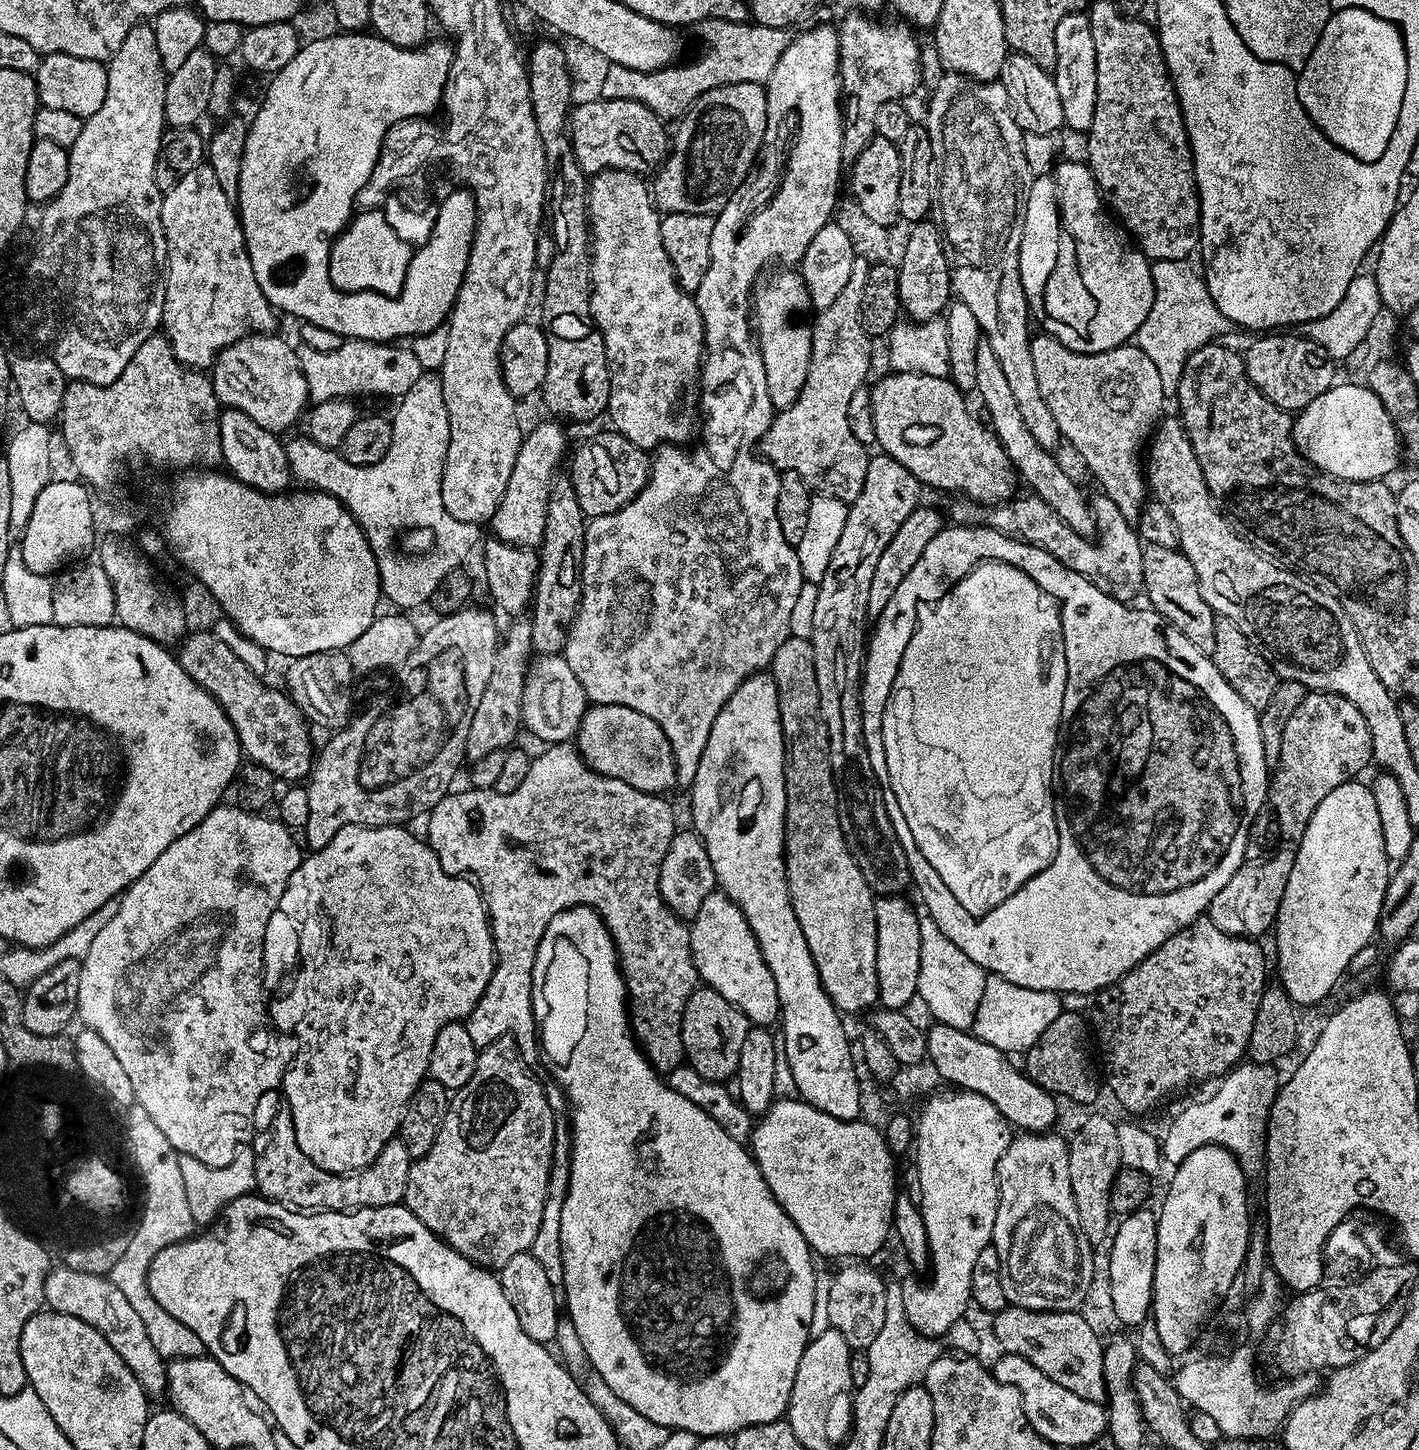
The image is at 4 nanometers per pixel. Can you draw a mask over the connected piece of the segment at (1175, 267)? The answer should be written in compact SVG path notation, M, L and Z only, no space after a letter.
M1158 261L1151 265L1153 276L1153 305L1150 306L1150 312L1146 314L1145 321L1142 322L1140 329L1137 330L1134 337L1134 343L1140 348L1150 362L1154 362L1159 376L1162 378L1162 390L1165 397L1175 397L1176 387L1180 385L1182 370L1191 356L1197 355L1215 336L1224 336L1228 331L1234 328L1232 320L1218 310L1214 298L1210 298L1210 290L1207 283L1199 271L1196 272L1189 265L1189 261Z

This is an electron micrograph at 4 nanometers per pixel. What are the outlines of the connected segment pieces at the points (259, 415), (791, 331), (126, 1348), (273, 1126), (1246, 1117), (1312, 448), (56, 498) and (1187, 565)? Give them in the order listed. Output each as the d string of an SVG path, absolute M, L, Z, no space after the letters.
M272 332L246 335L221 350L210 375L221 405L242 410L258 426L277 434L295 424L300 414L305 413L310 400L297 349Z
M780 270L772 277L757 283L750 301L750 316L754 321L754 339L766 366L766 390L770 390L773 409L788 408L802 393L810 366L812 329L809 321L803 320L804 311L809 311L810 301L804 279L799 271Z
M67 1266L53 1267L44 1283L44 1301L51 1311L72 1315L98 1330L128 1364L149 1397L165 1395L168 1365L158 1350L154 1350L146 1326L135 1313L134 1306L123 1297L122 1290L114 1286L109 1277L85 1274L70 1270Z
M286 1106L280 1108L270 1122L262 1152L260 1150L256 1154L255 1189L264 1199L296 1210L319 1211L355 1211L357 1208L377 1208L403 1201L413 1158L399 1137L393 1137L368 1168L358 1173L334 1174L306 1158L294 1134L292 1112Z
M1237 1064L1205 1100L1186 1105L1169 1122L1160 1140L1163 1159L1175 1166L1204 1144L1222 1145L1236 1155L1239 1164L1244 1164L1242 1172L1246 1178L1261 1177L1267 1160L1264 1150L1268 1144L1268 1115L1282 1083L1276 1070L1276 1064Z
M1360 382L1334 383L1326 390L1326 394L1319 394L1318 398L1301 409L1292 422L1292 440L1301 456L1327 476L1337 476L1339 480L1347 480L1349 476L1367 476L1369 480L1384 480L1397 471L1392 465L1392 435L1395 434L1396 427L1393 421L1388 424L1391 420L1390 414L1384 416L1386 406L1380 408L1382 402L1376 404L1378 394L1368 396L1371 391L1368 388L1365 392L1360 392L1363 386Z
M51 480L38 494L29 522L23 529L20 545L26 566L33 572L53 575L64 567L95 557L97 538L92 522L92 496L78 480Z
M1146 544L1143 552L1143 578L1143 591L1145 597L1148 596L1153 611L1185 634L1202 653L1211 655L1215 652L1215 612L1202 597L1194 566L1184 553L1177 547Z

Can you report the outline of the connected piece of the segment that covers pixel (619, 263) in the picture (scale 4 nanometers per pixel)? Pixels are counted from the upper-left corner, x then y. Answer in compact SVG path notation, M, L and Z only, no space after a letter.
M609 168L606 172L595 173L588 185L588 218L590 221L590 271L592 274L592 297L590 310L592 322L597 332L602 334L604 349L608 359L608 377L610 378L610 398L608 399L607 419L612 419L611 427L620 432L634 446L645 450L655 450L661 446L684 446L692 436L692 427L698 424L698 381L700 370L706 355L704 347L704 327L702 314L698 310L695 299L678 286L674 266L666 254L666 246L662 246L662 230L660 229L661 213L658 211L649 188L644 184L645 177L632 172L623 172Z

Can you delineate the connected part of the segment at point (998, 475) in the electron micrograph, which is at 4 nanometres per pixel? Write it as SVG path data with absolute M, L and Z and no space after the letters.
M893 371L872 388L872 428L876 431L879 451L893 456L910 470L920 483L944 492L960 492L961 497L976 501L981 506L995 506L1017 495L1018 477L1010 462L1005 441L1000 441L991 427L978 419L977 413L968 409L965 393L952 383L948 376L931 377L926 373L900 373Z

